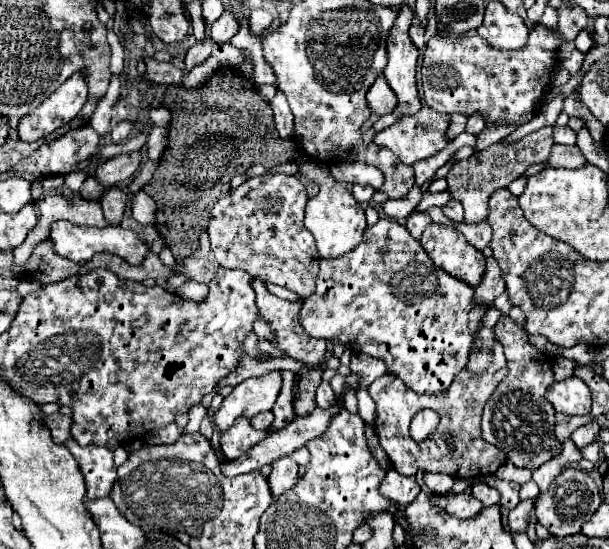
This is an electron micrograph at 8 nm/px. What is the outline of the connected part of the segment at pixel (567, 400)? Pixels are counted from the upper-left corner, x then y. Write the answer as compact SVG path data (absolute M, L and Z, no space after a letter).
M568 377L564 381L554 381L552 387L548 387L548 401L552 403L556 413L564 415L588 415L592 397L590 397L588 385L578 377Z

